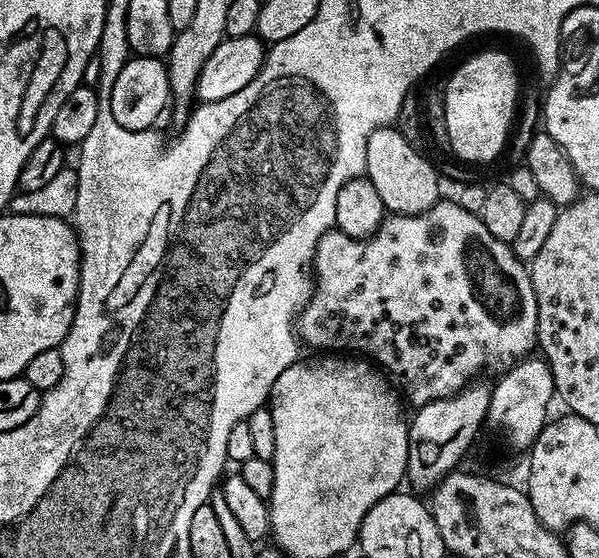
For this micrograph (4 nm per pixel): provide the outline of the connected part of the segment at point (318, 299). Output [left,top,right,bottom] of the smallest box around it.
[295,199,537,407]

